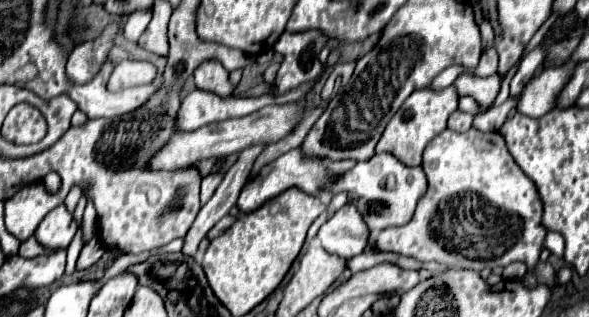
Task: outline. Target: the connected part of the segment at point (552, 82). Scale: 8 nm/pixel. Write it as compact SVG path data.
M563 66L563 70L547 68L535 78L531 78L523 92L517 96L517 112L531 118L539 118L553 110L555 94L559 94L563 82L567 82L567 74L571 74L571 68Z

